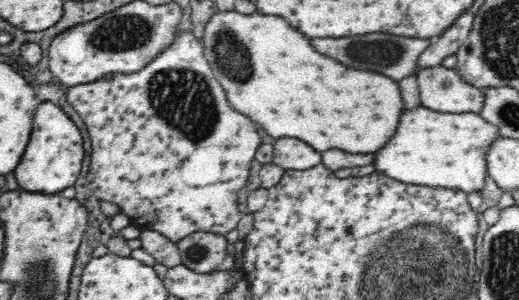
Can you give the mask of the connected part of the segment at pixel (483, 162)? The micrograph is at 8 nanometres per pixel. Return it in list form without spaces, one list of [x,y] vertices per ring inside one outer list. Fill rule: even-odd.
[[[421,106],[411,109],[407,117],[403,117],[403,129],[399,129],[399,137],[395,137],[395,145],[377,157],[377,171],[397,181],[409,185],[422,185],[427,188],[454,189],[466,195],[483,193],[489,181],[489,160],[487,157],[495,143],[503,137],[502,129],[487,121],[480,113],[441,113]]]

